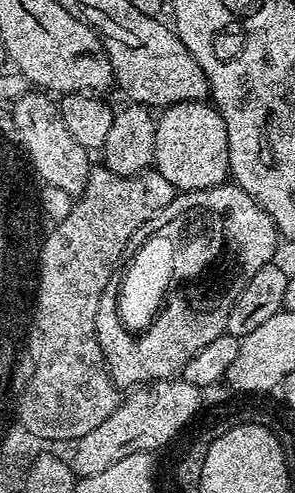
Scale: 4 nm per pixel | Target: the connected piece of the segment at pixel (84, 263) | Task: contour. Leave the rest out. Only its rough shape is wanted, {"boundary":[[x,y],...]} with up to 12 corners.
{"boundary":[[98,164],[38,262],[22,421],[77,443],[118,407],[100,296],[176,196]]}

